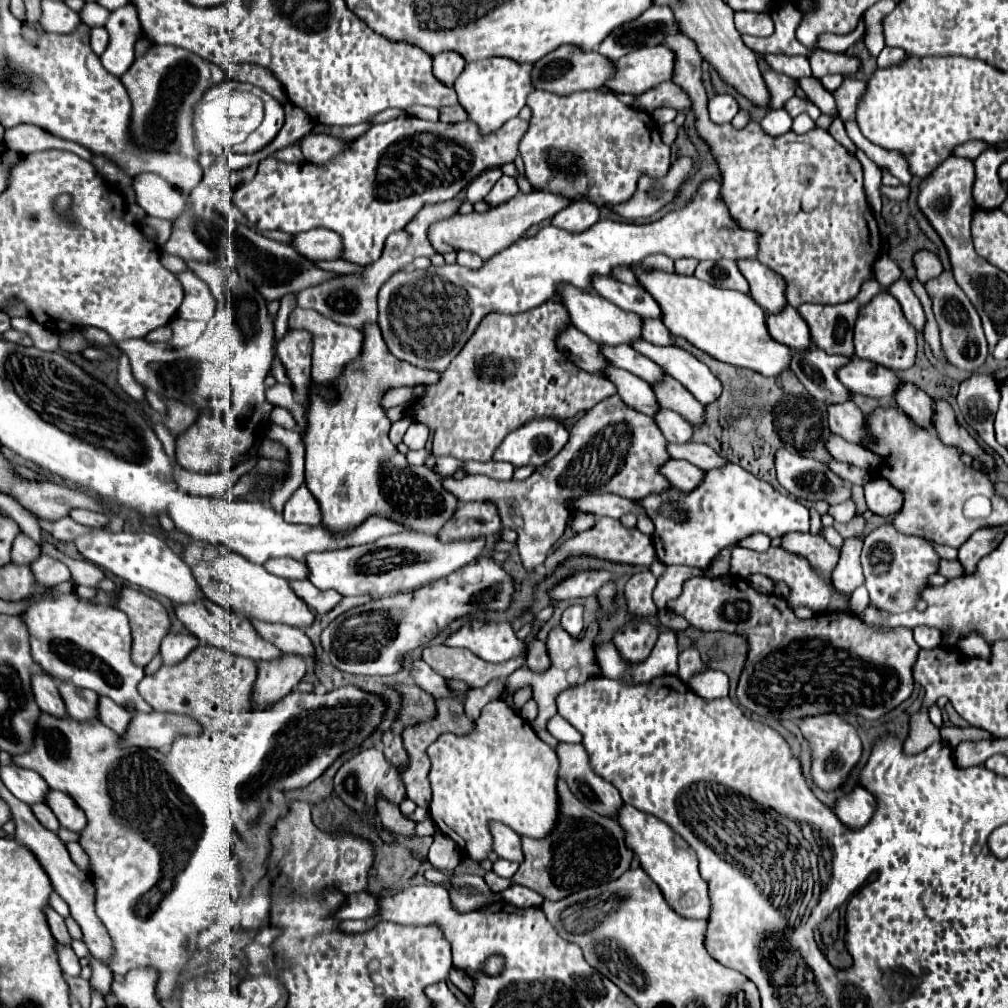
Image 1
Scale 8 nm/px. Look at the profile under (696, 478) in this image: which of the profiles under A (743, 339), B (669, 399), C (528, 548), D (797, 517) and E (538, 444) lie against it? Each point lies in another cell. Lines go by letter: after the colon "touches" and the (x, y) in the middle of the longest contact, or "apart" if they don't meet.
A: apart
B: apart
C: touches (678, 459)
D: touches (693, 488)
E: apart

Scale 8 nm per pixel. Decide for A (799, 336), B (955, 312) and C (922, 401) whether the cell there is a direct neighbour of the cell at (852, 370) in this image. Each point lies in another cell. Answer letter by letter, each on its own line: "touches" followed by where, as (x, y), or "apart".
A: apart
B: apart
C: touches (898, 389)

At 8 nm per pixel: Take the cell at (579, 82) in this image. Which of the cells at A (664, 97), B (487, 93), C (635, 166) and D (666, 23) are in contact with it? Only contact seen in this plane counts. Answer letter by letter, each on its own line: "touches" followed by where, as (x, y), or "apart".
A: apart
B: touches (531, 77)
C: touches (567, 94)
D: touches (605, 56)

